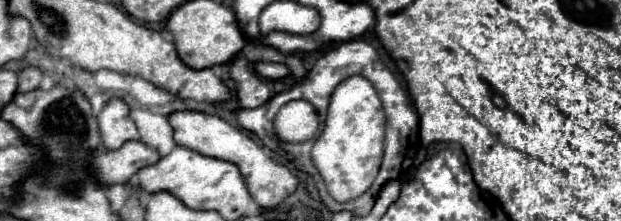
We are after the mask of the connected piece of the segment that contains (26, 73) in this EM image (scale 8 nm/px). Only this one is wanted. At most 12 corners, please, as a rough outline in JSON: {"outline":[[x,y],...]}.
{"outline":[[24,68],[18,80],[18,92],[30,92],[40,86],[42,72]]}

